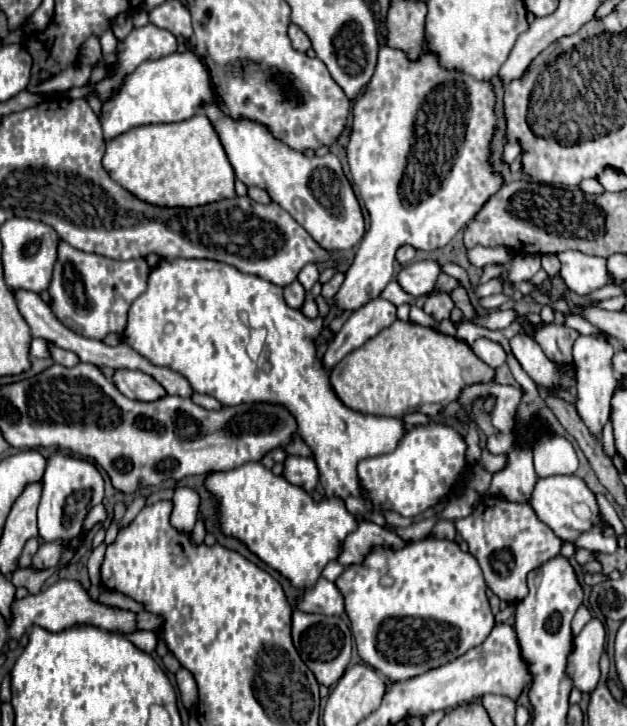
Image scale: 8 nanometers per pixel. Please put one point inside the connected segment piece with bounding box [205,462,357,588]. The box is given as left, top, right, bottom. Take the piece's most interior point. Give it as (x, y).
(280, 523)

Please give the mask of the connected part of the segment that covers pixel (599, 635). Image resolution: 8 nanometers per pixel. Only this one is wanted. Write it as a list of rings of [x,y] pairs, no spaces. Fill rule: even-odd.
[[[593,618],[581,634],[575,636],[573,656],[569,656],[569,674],[573,676],[573,684],[585,694],[591,694],[599,684],[599,658],[603,650],[605,628],[597,618]]]

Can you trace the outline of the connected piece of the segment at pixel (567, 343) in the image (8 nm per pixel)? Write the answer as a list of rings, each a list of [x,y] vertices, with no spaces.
[[[539,324],[535,326],[531,336],[551,360],[557,360],[559,364],[563,364],[563,362],[571,362],[573,358],[571,348],[579,332],[563,324]]]

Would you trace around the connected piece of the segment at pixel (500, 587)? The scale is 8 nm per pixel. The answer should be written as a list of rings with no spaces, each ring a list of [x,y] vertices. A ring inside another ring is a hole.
[[[483,496],[471,516],[453,522],[477,558],[487,586],[507,604],[519,604],[527,594],[527,574],[561,554],[565,540],[547,528],[525,502],[509,502],[499,496]]]

